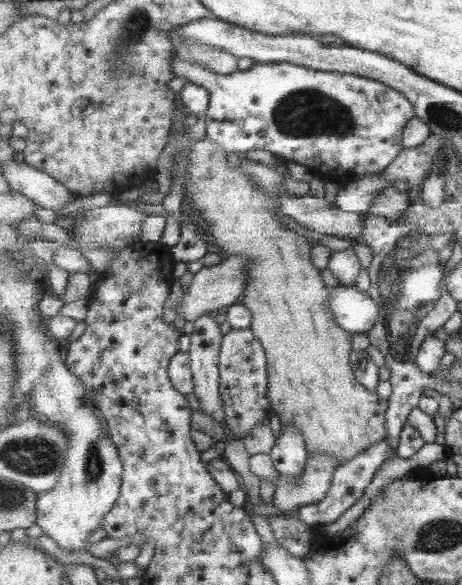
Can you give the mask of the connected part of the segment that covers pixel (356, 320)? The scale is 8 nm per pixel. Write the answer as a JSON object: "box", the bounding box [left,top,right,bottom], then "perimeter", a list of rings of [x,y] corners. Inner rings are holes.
{"box":[332,286,382,334],"perimeter":[[[357,286],[332,288],[332,310],[340,326],[352,334],[369,334],[382,312],[380,304]]]}

